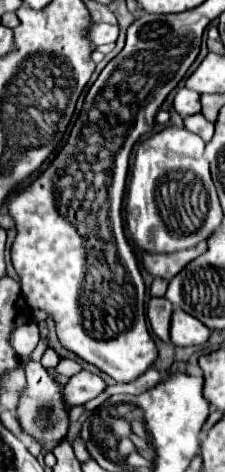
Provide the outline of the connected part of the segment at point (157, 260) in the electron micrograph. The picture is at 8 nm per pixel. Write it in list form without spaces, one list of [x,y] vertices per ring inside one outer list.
[[[207,241],[199,243],[199,247],[191,247],[191,251],[179,251],[175,255],[143,255],[141,263],[147,273],[153,277],[161,277],[165,281],[171,281],[189,261],[199,257],[205,251]]]

